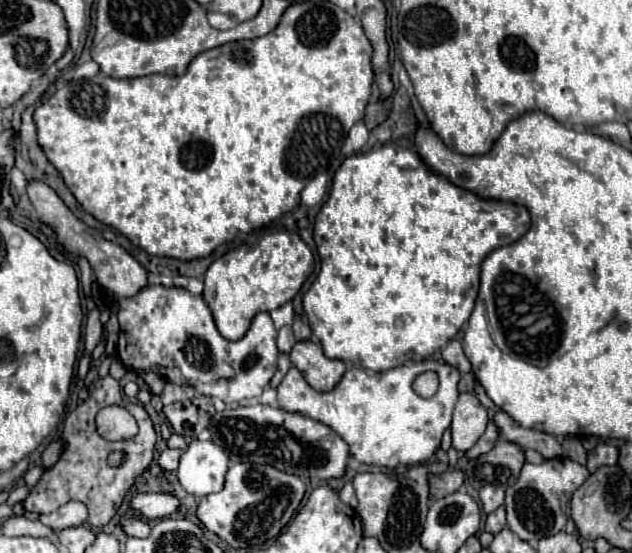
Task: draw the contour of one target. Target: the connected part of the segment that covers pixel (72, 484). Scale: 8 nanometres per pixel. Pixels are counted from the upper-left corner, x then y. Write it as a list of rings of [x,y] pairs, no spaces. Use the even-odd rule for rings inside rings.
[[[112,376],[100,378],[94,384],[94,392],[90,394],[88,400],[84,400],[76,410],[72,410],[68,414],[68,418],[64,420],[64,430],[62,430],[62,438],[66,440],[66,446],[60,454],[60,460],[48,468],[40,482],[30,490],[28,498],[24,500],[24,510],[26,512],[38,512],[38,514],[50,514],[56,508],[60,508],[62,504],[70,502],[70,500],[80,500],[88,506],[90,518],[88,524],[94,528],[100,528],[104,524],[110,522],[110,518],[116,514],[116,510],[120,508],[122,500],[126,498],[128,490],[134,486],[134,480],[138,474],[142,474],[152,458],[154,458],[154,444],[156,444],[156,432],[152,426],[150,416],[146,414],[146,410],[142,408],[142,404],[138,402],[126,402],[128,398],[124,398],[122,386],[120,382],[116,382]],[[104,406],[122,406],[126,408],[138,422],[138,434],[130,440],[122,440],[122,442],[110,442],[106,438],[102,438],[96,432],[94,426],[94,416],[100,408]],[[112,450],[124,450],[126,452],[126,462],[118,468],[110,468],[106,464],[106,456]]]

